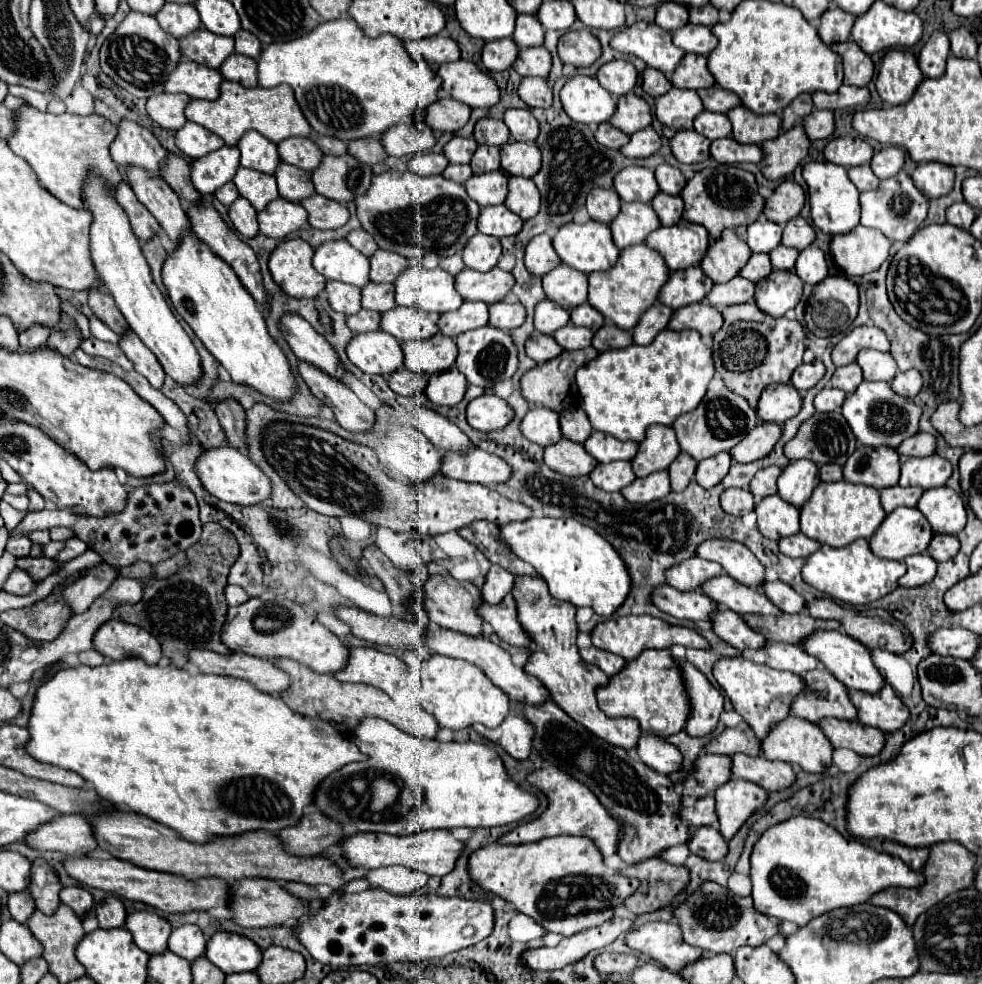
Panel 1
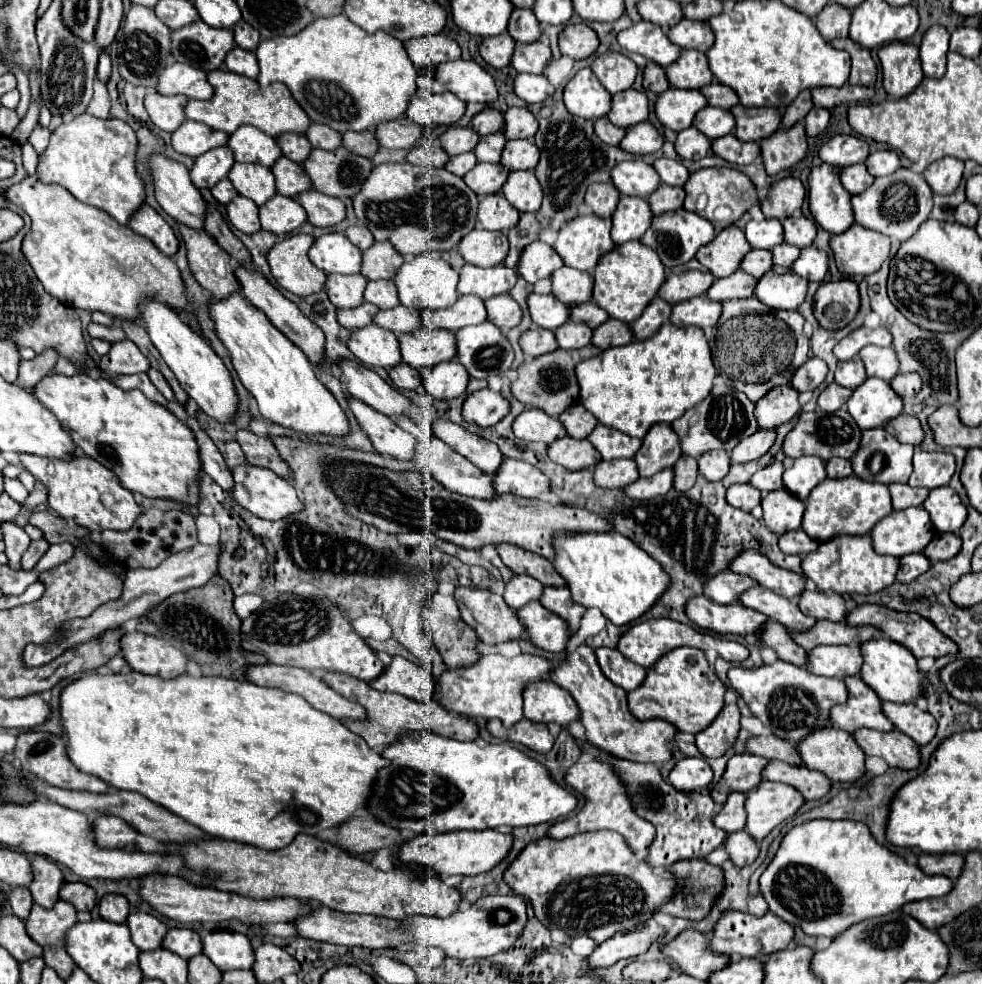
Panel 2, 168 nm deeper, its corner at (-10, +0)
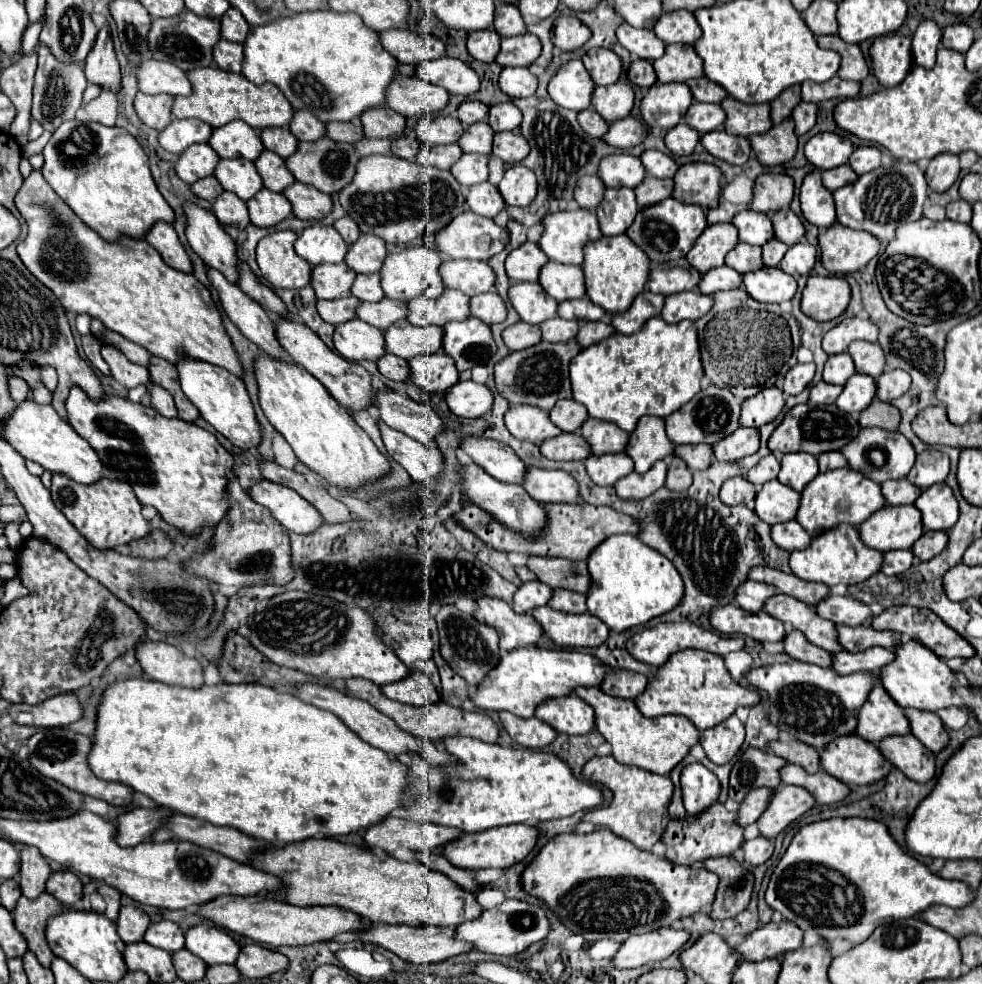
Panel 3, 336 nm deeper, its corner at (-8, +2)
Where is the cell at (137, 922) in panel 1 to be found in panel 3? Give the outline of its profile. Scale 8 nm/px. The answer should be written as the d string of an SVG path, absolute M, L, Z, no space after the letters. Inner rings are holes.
M123 906L117 920L117 932L125 944L135 944L143 940L143 934L151 926L151 918L147 912L135 906Z

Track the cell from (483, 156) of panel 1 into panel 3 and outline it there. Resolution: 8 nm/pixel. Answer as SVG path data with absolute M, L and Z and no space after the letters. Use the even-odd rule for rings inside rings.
M477 122L465 130L465 134L459 140L459 146L463 152L475 152L475 154L489 156L493 150L493 136L495 132L491 130L487 122Z

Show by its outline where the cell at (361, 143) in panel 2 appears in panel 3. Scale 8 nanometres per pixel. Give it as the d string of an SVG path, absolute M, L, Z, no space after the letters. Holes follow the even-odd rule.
M357 120L351 122L331 122L327 124L327 136L335 142L359 142L365 134L363 134L363 126Z

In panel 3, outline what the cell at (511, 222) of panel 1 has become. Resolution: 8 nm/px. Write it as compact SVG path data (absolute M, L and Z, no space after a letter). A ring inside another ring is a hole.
M483 182L477 186L471 186L467 192L467 206L475 212L475 214L483 214L485 218L495 218L501 210L505 210L505 202L503 196L499 194L497 186Z

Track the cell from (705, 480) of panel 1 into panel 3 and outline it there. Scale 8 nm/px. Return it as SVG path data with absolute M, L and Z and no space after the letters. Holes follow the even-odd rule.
M687 444L687 446L677 446L675 456L683 458L691 470L707 470L713 462L713 446L709 444Z

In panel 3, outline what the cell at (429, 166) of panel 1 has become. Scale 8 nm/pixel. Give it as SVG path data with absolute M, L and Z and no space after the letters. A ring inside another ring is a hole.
M401 136L401 138L393 140L393 144L391 144L391 152L393 152L395 156L399 156L399 158L415 160L417 154L421 152L421 142L419 142L419 140L409 142L405 136Z

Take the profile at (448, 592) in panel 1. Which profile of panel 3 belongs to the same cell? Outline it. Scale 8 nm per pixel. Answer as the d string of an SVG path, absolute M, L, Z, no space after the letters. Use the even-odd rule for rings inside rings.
M479 598L475 620L497 630L501 650L533 646L543 634L541 626L533 616L515 614L515 610L499 598Z

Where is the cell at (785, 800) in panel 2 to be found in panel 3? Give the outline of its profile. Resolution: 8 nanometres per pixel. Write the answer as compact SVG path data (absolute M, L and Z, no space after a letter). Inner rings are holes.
M785 784L775 788L767 802L767 810L757 820L761 836L773 840L785 826L789 826L809 808L813 808L813 804L813 796L801 786Z

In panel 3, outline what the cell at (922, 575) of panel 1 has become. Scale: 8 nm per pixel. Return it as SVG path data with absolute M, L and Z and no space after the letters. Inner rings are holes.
M891 550L891 554L883 554L883 568L881 572L887 576L899 576L913 564L911 550Z

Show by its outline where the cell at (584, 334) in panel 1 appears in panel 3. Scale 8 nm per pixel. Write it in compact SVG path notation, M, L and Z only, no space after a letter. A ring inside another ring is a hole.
M553 318L541 322L541 332L545 342L567 342L573 340L579 332L579 322L577 320L563 320L563 318Z

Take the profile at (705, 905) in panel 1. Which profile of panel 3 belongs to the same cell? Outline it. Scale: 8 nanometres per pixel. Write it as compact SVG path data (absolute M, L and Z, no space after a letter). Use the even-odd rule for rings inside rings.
M769 922L751 934L745 934L735 950L747 960L765 960L781 958L785 952L801 946L803 930L793 922Z

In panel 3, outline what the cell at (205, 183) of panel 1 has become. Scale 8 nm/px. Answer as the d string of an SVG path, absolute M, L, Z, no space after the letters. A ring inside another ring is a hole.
M193 144L179 156L175 170L183 182L193 184L201 178L211 176L217 164L219 164L219 154L209 144Z

